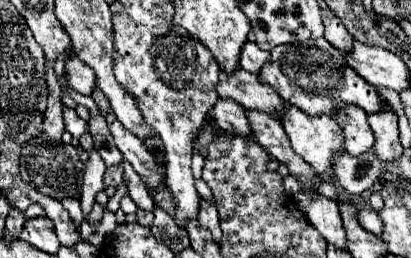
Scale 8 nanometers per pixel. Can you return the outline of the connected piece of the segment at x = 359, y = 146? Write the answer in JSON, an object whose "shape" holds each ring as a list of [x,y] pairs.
{"shape":[[[356,105],[340,107],[334,115],[334,121],[342,127],[344,149],[358,157],[374,145],[374,135],[370,135],[370,125],[366,123],[366,111]]]}

